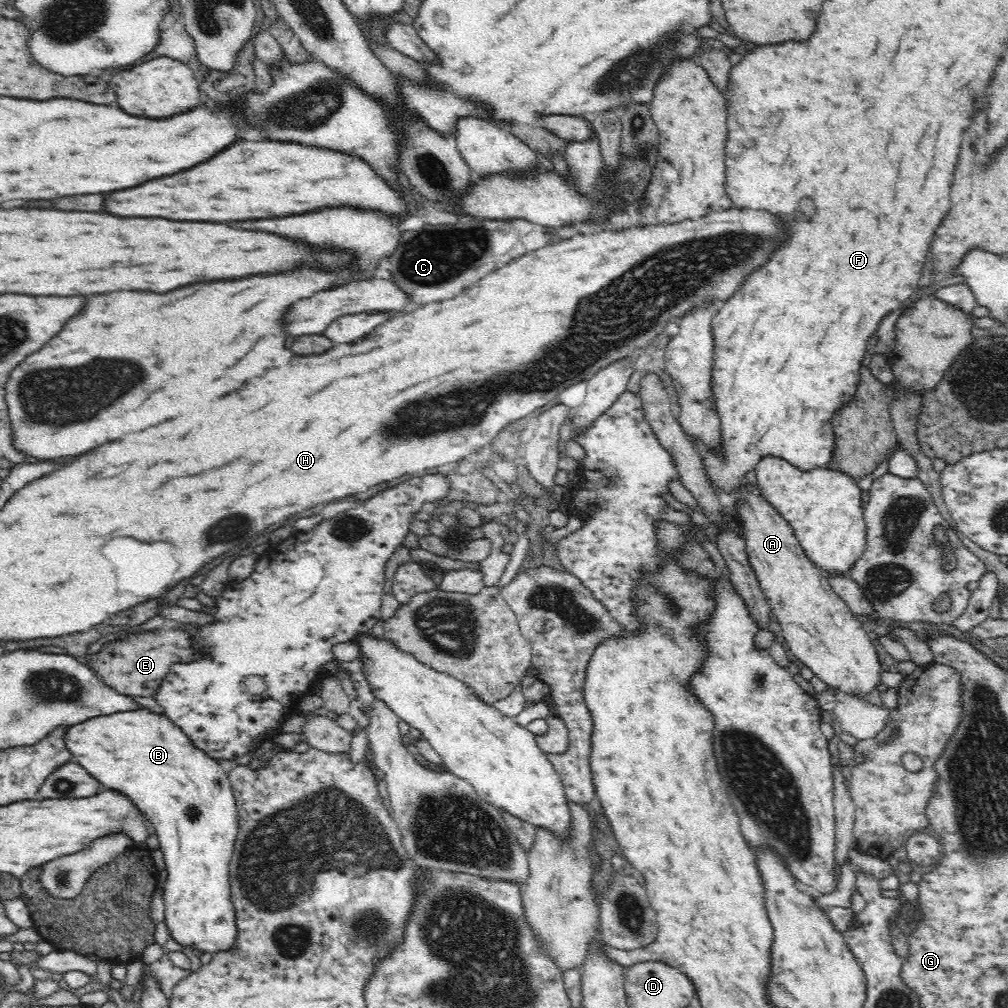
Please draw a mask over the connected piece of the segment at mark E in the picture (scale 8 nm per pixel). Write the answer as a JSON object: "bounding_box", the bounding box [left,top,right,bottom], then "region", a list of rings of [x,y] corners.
{"bounding_box":[87,632,198,698],"region":[[[144,632],[132,634],[124,640],[106,644],[102,652],[88,656],[87,665],[98,675],[98,678],[112,690],[124,696],[134,698],[154,698],[160,682],[172,672],[172,664],[190,664],[198,662],[198,648],[192,642],[190,632]]]}

